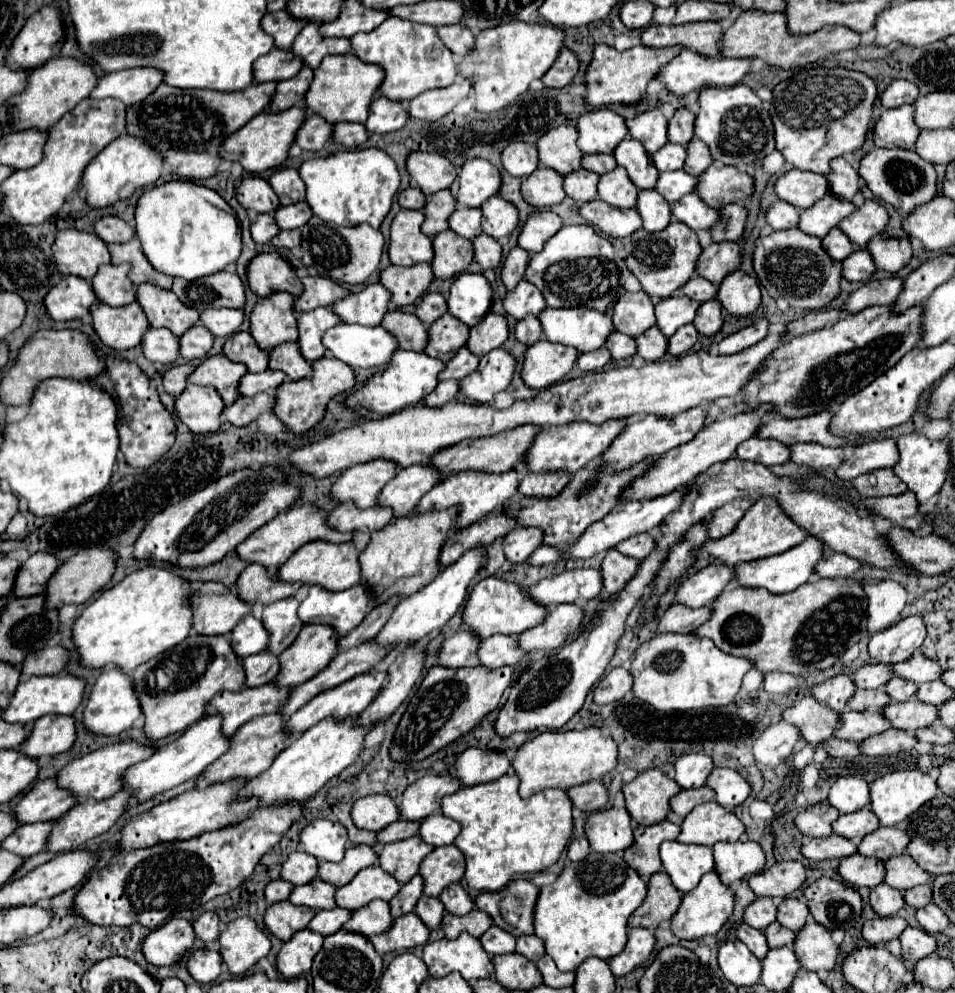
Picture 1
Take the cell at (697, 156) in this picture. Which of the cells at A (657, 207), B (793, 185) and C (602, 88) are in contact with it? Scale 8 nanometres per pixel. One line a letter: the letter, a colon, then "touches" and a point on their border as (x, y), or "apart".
A: apart
B: apart
C: apart

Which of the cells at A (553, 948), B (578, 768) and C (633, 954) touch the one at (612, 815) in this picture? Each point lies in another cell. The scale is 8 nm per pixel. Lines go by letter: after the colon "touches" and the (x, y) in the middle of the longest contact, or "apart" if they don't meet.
A: touches (606, 852)
B: apart
C: apart

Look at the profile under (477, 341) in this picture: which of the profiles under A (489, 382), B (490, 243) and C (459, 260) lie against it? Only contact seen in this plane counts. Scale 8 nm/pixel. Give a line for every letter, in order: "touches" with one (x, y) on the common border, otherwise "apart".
A: touches (490, 351)
B: apart
C: apart

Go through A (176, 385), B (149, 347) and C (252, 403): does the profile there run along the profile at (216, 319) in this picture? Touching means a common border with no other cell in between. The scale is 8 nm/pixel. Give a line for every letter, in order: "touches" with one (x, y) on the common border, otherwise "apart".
A: apart
B: apart
C: apart

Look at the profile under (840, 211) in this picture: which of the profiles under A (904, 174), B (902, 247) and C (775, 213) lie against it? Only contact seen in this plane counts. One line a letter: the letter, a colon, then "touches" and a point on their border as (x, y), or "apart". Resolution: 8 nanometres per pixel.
A: apart
B: apart
C: touches (798, 218)

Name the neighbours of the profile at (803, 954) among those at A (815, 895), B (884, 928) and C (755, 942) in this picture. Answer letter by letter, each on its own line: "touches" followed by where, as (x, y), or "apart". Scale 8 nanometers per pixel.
A: touches (820, 924)
B: apart
C: apart

